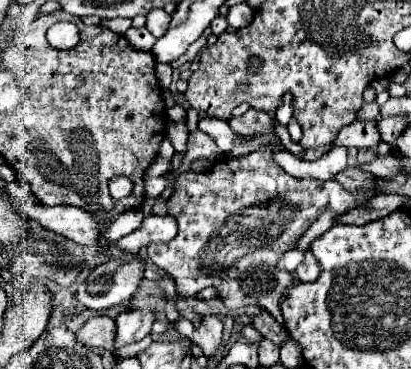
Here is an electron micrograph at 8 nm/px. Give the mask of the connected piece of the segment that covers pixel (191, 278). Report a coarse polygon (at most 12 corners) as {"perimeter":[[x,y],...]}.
{"perimeter":[[269,149],[177,177],[179,233],[147,247],[179,295],[285,327],[283,251],[361,201]]}

